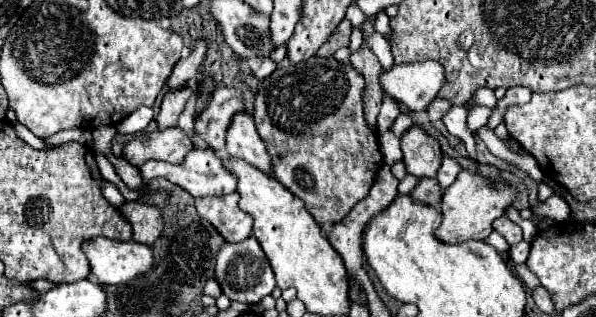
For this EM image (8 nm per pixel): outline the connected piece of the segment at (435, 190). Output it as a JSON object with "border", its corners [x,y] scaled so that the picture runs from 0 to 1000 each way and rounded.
{"border":[[[706,565],[693,603],[686,609],[693,634],[703,634],[703,640],[713,640],[720,653],[737,653],[737,621],[740,621],[743,596],[733,584],[730,565]]]}

